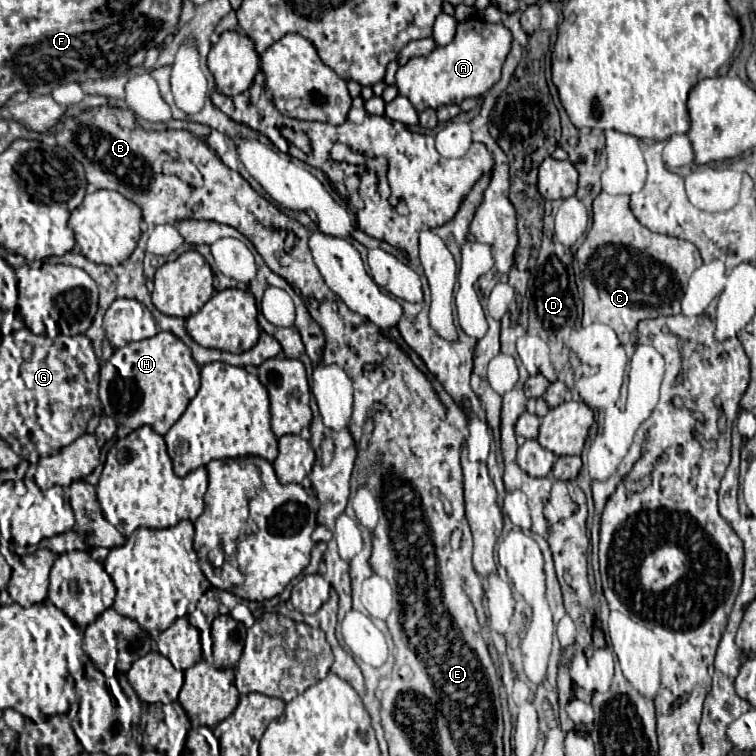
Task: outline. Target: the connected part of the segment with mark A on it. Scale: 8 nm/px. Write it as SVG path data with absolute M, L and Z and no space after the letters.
M480 16L468 18L458 24L456 36L450 44L438 46L428 56L420 56L398 68L398 94L406 96L418 112L426 108L438 110L446 104L460 104L464 98L478 98L500 80L500 72L510 52L510 44L512 34L502 24L484 22Z

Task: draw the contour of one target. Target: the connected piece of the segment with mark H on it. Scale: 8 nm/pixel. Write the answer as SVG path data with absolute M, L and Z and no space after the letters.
M160 332L154 338L140 340L140 342L128 342L126 346L114 350L114 354L100 368L100 402L104 414L114 418L116 424L120 426L128 426L128 428L150 426L154 432L162 436L182 416L188 402L196 396L198 386L200 386L200 368L194 362L190 348L182 340L174 338L170 332Z

